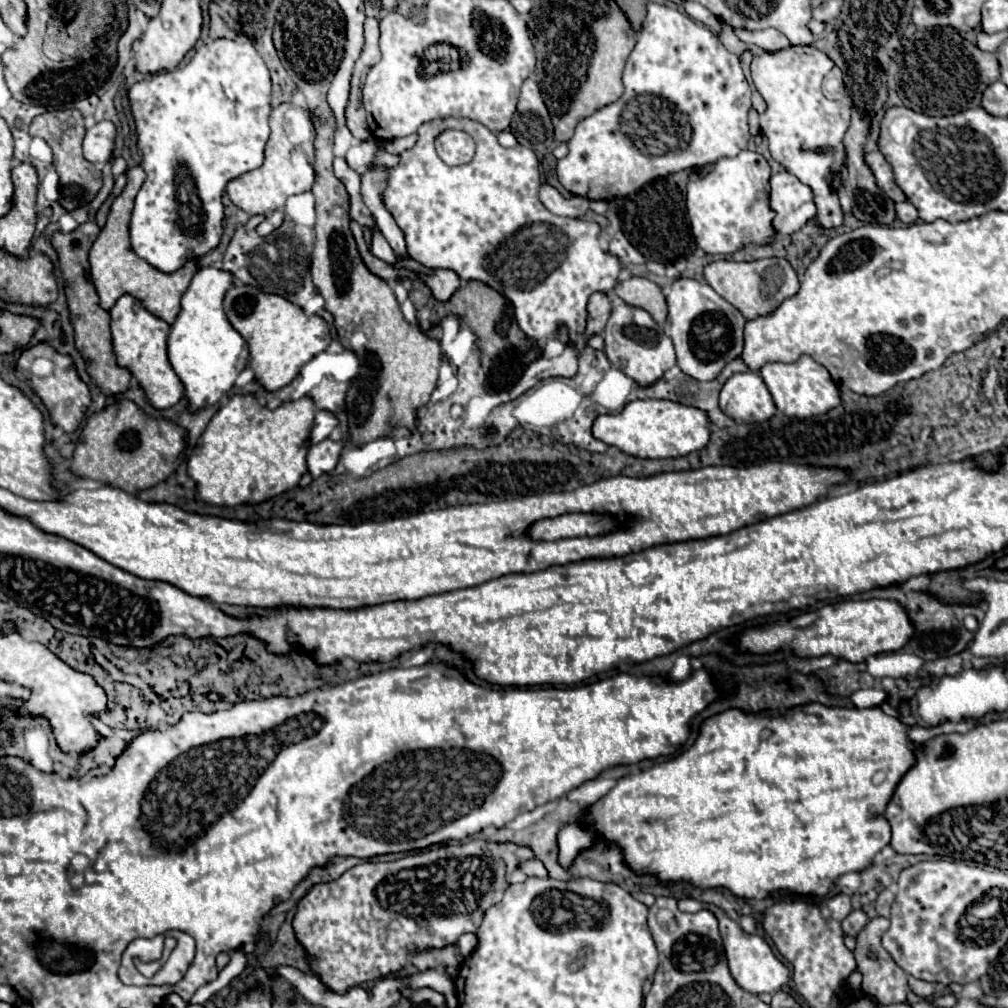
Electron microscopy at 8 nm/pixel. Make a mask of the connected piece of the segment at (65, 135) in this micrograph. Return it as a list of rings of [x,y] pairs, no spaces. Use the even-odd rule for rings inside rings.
[[[53,110],[53,112],[45,112],[41,116],[37,116],[31,126],[29,126],[29,134],[31,136],[39,136],[43,138],[51,150],[53,150],[53,166],[59,174],[59,186],[61,186],[61,198],[59,204],[71,212],[77,210],[81,206],[87,206],[95,194],[99,192],[99,188],[103,186],[103,178],[101,178],[101,170],[95,168],[91,162],[87,162],[81,154],[81,142],[83,142],[83,116],[79,110]]]

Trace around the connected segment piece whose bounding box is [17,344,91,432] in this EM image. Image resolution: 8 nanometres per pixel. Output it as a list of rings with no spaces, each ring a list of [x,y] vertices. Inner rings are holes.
[[[35,344],[35,346],[29,346],[27,350],[23,350],[21,358],[17,360],[17,368],[19,368],[19,370],[29,370],[31,362],[33,362],[35,358],[41,358],[41,356],[53,360],[55,370],[53,370],[53,374],[47,376],[47,378],[29,378],[29,386],[31,386],[31,390],[41,398],[41,402],[47,406],[49,416],[51,416],[51,422],[53,422],[55,426],[63,428],[65,432],[75,432],[77,426],[79,426],[81,420],[83,420],[83,414],[85,414],[87,406],[91,404],[89,388],[87,388],[87,384],[83,384],[83,382],[79,380],[75,368],[73,368],[73,360],[71,360],[69,356],[63,356],[63,354],[55,352],[49,344]]]

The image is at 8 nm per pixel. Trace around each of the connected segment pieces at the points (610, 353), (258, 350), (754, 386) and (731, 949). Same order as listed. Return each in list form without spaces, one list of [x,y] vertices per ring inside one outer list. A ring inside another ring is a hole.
[[[627,304],[617,306],[607,320],[603,338],[605,338],[603,350],[609,362],[621,372],[625,372],[641,388],[653,386],[669,368],[675,366],[675,350],[671,340],[665,336],[663,326],[653,322],[653,318],[641,308],[633,308]]]
[[[233,286],[225,294],[223,310],[225,310],[225,316],[231,322],[231,326],[249,344],[249,368],[255,372],[255,380],[267,392],[275,392],[275,390],[281,390],[283,386],[287,386],[299,374],[301,366],[307,364],[315,354],[327,350],[327,346],[331,342],[329,328],[327,328],[327,324],[319,316],[305,316],[303,310],[299,310],[297,306],[287,302],[285,298],[275,296],[275,294],[263,294],[257,288],[253,288],[253,286]]]
[[[755,372],[733,374],[723,386],[719,402],[729,418],[743,424],[765,422],[777,412],[763,378]]]
[[[683,898],[677,902],[679,904],[679,910],[683,912],[697,912],[701,908],[709,908],[717,918],[719,918],[719,932],[721,932],[721,938],[723,938],[723,946],[725,946],[725,956],[727,956],[727,962],[729,962],[729,970],[731,970],[731,976],[735,978],[735,982],[739,984],[739,988],[747,990],[749,994],[763,994],[763,992],[777,992],[781,990],[781,986],[787,984],[789,980],[789,970],[785,964],[781,964],[771,946],[763,940],[763,936],[757,936],[757,934],[747,934],[743,932],[743,928],[731,920],[729,916],[725,916],[717,906],[709,906],[709,904],[701,904],[699,900],[693,900],[693,898]]]

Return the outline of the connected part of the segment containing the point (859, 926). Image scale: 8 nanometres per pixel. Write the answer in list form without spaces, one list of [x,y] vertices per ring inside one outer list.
[[[853,910],[845,920],[843,920],[843,932],[851,938],[857,938],[859,930],[863,930],[863,926],[867,924],[867,916],[863,910]]]

